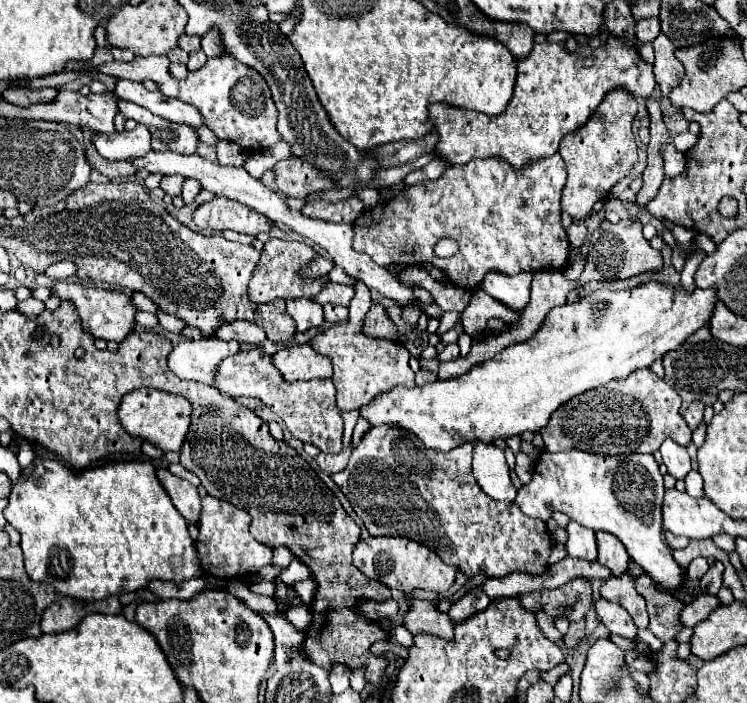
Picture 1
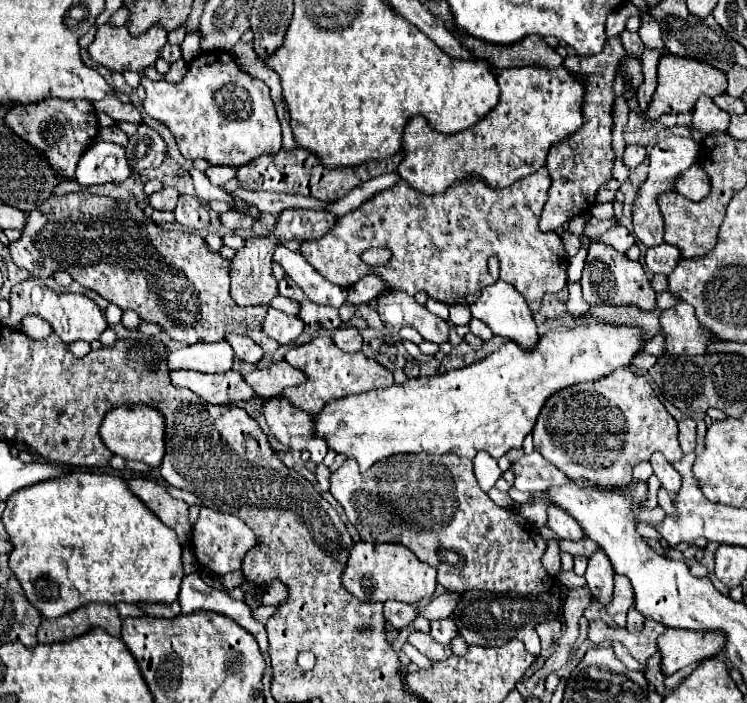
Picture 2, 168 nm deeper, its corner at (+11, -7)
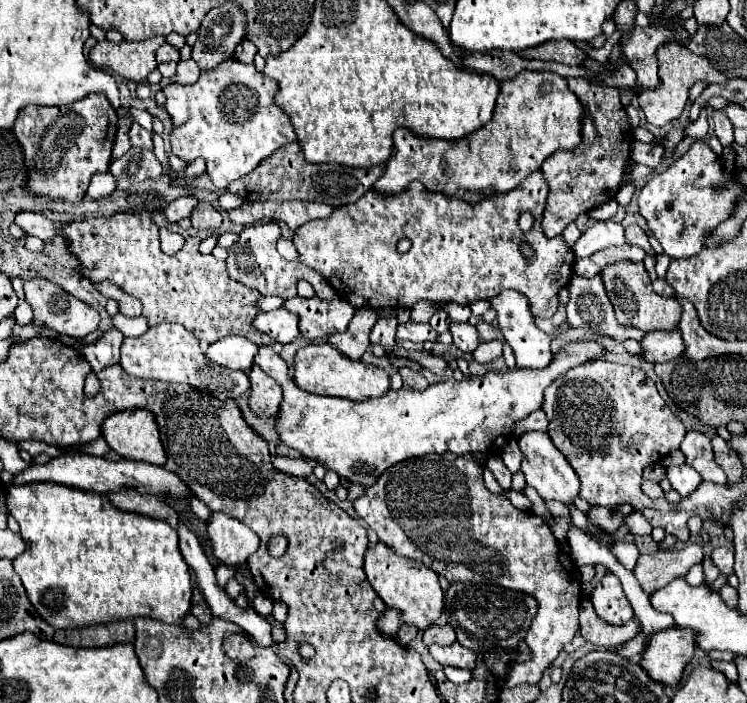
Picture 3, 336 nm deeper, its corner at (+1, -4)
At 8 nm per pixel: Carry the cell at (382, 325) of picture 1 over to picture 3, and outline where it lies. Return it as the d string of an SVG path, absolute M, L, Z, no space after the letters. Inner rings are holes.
M356 309L354 317L348 325L348 331L330 335L328 343L334 349L338 349L342 355L346 355L348 359L358 361L370 345L368 335L370 335L376 321L378 321L378 315L372 309Z

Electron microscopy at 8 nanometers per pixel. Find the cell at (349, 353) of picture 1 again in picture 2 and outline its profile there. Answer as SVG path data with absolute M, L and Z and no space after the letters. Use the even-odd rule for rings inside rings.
M318 336L302 346L292 346L286 352L286 362L290 362L294 368L300 368L306 372L308 382L296 388L286 388L284 396L292 400L298 408L302 408L308 414L320 414L322 408L338 398L350 396L350 394L362 394L378 388L388 388L394 384L394 376L388 368L384 368L380 362L364 356L362 352L358 354L348 354L336 348L333 340L329 337Z

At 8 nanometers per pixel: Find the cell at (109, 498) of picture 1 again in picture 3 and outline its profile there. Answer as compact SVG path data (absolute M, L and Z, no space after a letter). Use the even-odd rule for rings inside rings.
M48 481L8 487L6 505L10 515L20 523L20 535L26 541L26 551L18 555L12 565L22 579L30 603L54 629L88 627L134 617L182 625L182 619L190 613L190 569L178 549L178 533L166 521L118 511L104 493Z

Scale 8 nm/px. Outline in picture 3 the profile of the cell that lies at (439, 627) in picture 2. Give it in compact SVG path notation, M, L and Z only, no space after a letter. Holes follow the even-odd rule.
M432 625L432 627L428 627L426 631L424 631L424 635L422 635L422 643L428 647L428 645L450 645L450 643L454 643L456 641L456 633L454 633L454 629L452 627L448 627L448 625Z

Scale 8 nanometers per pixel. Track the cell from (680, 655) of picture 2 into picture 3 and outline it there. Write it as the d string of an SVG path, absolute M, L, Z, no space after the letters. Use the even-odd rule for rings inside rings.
M664 629L652 635L638 665L646 669L652 681L662 683L664 687L676 687L684 667L694 655L694 647L694 633L690 629Z

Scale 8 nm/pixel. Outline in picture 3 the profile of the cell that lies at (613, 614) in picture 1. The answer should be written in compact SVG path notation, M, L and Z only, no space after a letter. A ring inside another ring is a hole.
M582 597L582 605L580 605L580 633L586 641L598 645L598 647L618 647L629 640L628 628L631 627L631 622L622 626L606 625L604 621L598 621L598 615L594 613L590 599Z

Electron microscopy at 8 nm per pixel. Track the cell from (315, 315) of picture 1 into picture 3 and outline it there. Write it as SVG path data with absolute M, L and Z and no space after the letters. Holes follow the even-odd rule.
M274 309L270 313L256 313L252 325L262 333L270 335L278 343L290 343L300 335L298 331L298 317L286 309Z

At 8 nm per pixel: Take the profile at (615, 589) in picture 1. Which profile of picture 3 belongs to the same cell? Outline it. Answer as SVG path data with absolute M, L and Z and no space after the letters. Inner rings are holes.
M688 543L684 549L676 551L658 551L654 555L640 555L634 575L642 589L652 595L662 585L674 581L674 577L684 577L688 569L696 563L702 563L702 545Z

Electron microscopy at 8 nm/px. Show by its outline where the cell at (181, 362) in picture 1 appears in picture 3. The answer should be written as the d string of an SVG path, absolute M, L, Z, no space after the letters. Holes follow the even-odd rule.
M224 337L210 345L206 357L210 363L224 365L232 371L248 371L254 363L254 355L258 353L258 345L246 341L246 337Z

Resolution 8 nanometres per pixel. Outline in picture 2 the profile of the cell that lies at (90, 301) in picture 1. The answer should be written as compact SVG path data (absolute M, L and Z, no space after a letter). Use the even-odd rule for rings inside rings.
M38 278L32 280L24 280L20 284L16 284L10 292L10 302L12 302L12 312L8 318L2 320L2 324L10 326L10 328L18 328L20 320L26 314L38 314L40 318L44 318L46 322L50 322L52 330L62 338L62 342L70 344L76 340L84 340L84 342L94 342L100 338L100 334L108 328L104 310L90 300L84 294L76 294L76 292L56 292L52 288L48 288L46 284L42 284Z

